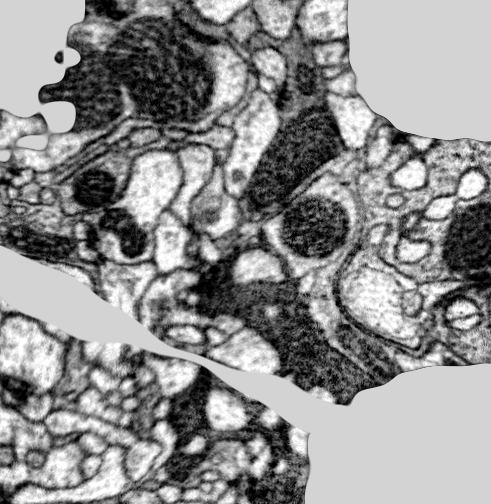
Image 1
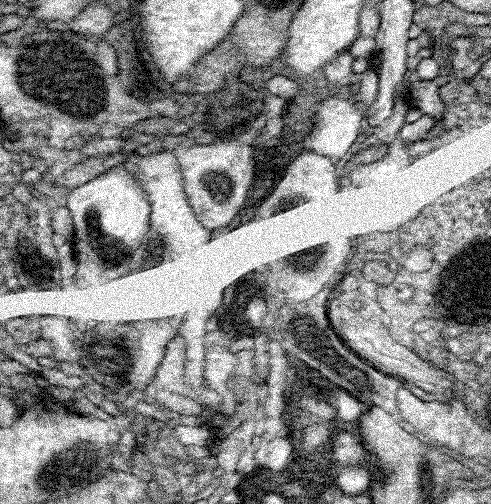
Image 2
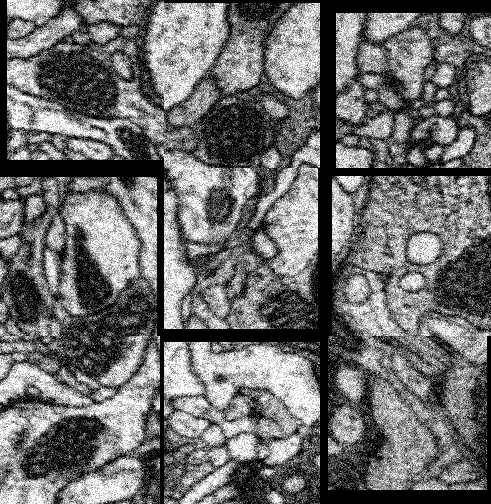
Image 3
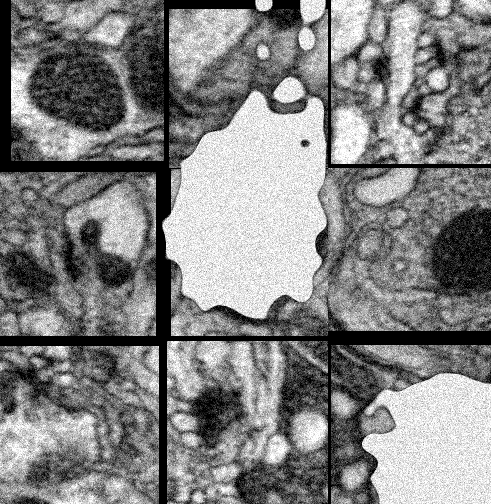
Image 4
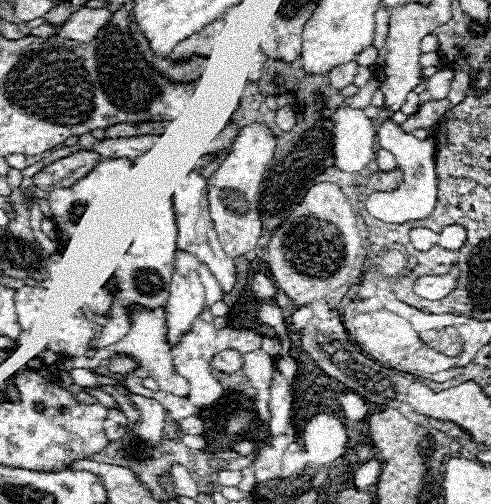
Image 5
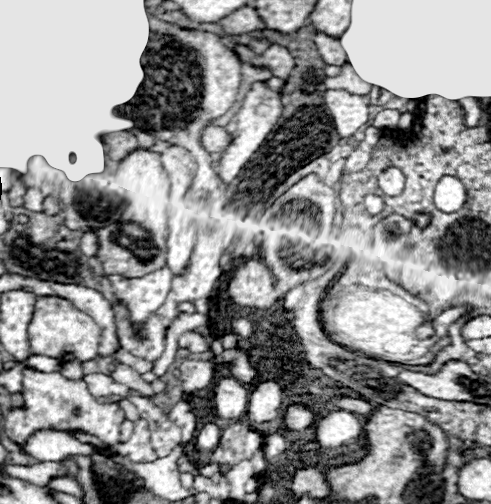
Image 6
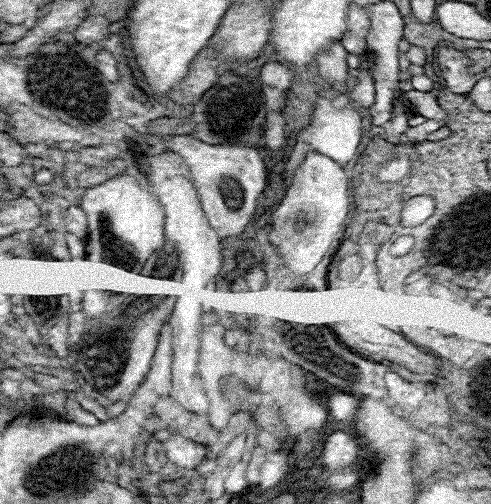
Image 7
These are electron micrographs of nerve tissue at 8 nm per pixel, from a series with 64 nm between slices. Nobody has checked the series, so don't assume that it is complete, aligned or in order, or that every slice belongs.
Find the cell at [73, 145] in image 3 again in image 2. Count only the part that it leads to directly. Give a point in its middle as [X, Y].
[103, 146]

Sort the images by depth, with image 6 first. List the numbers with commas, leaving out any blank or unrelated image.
6, 1, 5, 4, 2, 7, 3

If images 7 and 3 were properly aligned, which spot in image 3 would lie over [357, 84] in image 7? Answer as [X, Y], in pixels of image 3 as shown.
[375, 117]

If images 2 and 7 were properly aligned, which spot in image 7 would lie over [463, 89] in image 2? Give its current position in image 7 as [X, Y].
[461, 101]

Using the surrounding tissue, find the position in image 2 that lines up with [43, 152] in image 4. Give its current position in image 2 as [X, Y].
[28, 142]

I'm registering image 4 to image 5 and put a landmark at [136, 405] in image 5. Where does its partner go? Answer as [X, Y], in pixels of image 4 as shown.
[122, 409]

